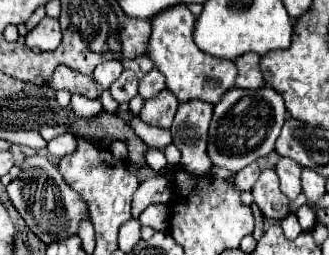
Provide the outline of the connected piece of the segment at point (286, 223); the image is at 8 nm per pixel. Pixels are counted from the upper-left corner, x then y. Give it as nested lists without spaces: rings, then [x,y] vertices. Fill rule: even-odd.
[[[289,213],[285,219],[281,219],[281,227],[283,227],[285,237],[289,237],[289,239],[297,237],[303,231],[301,225],[299,225],[299,221],[297,221],[297,215],[295,213]]]

